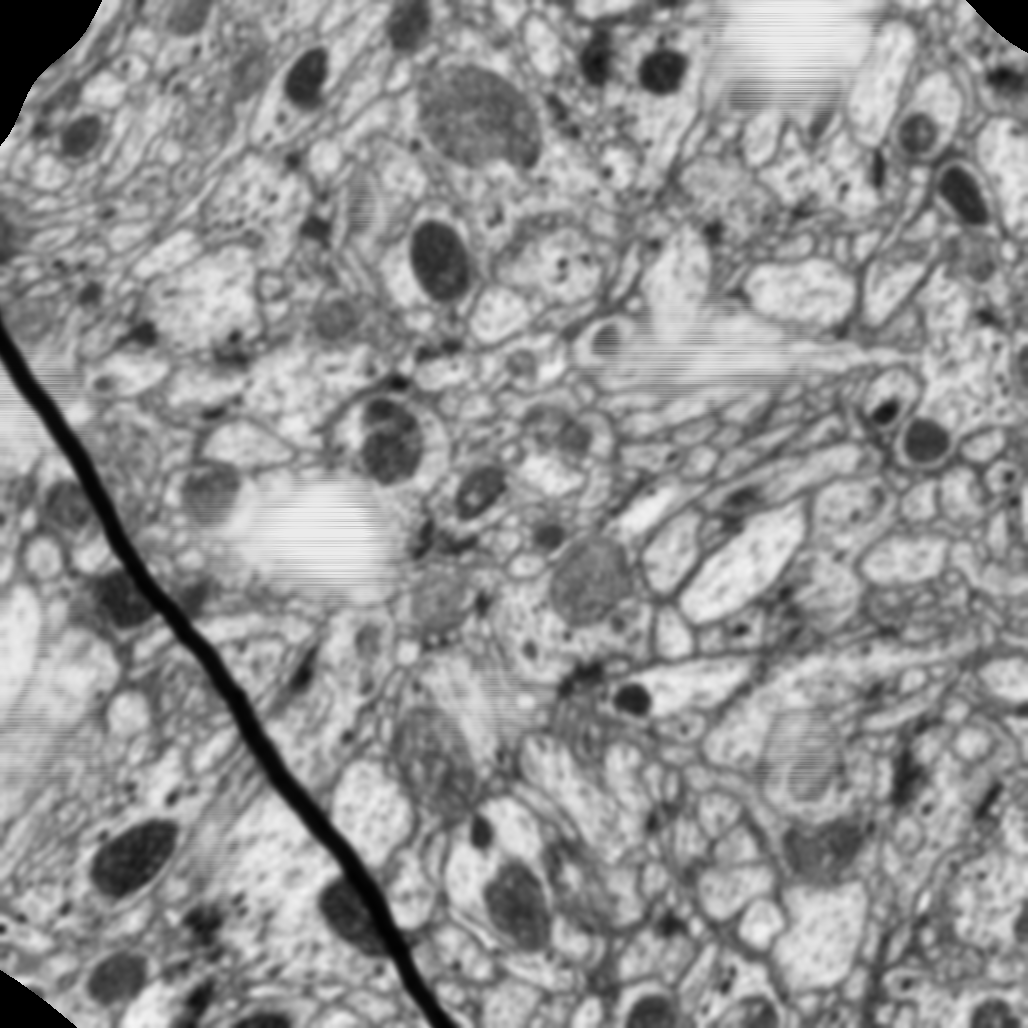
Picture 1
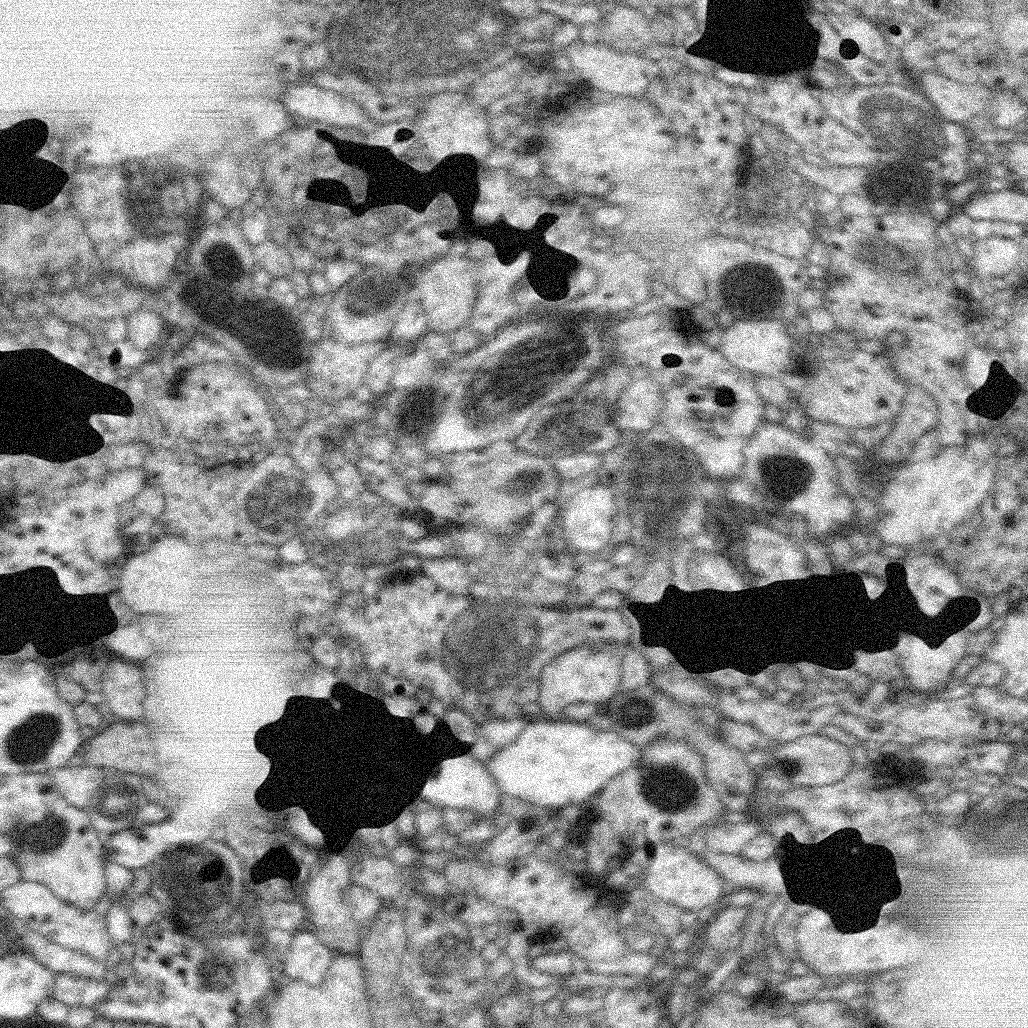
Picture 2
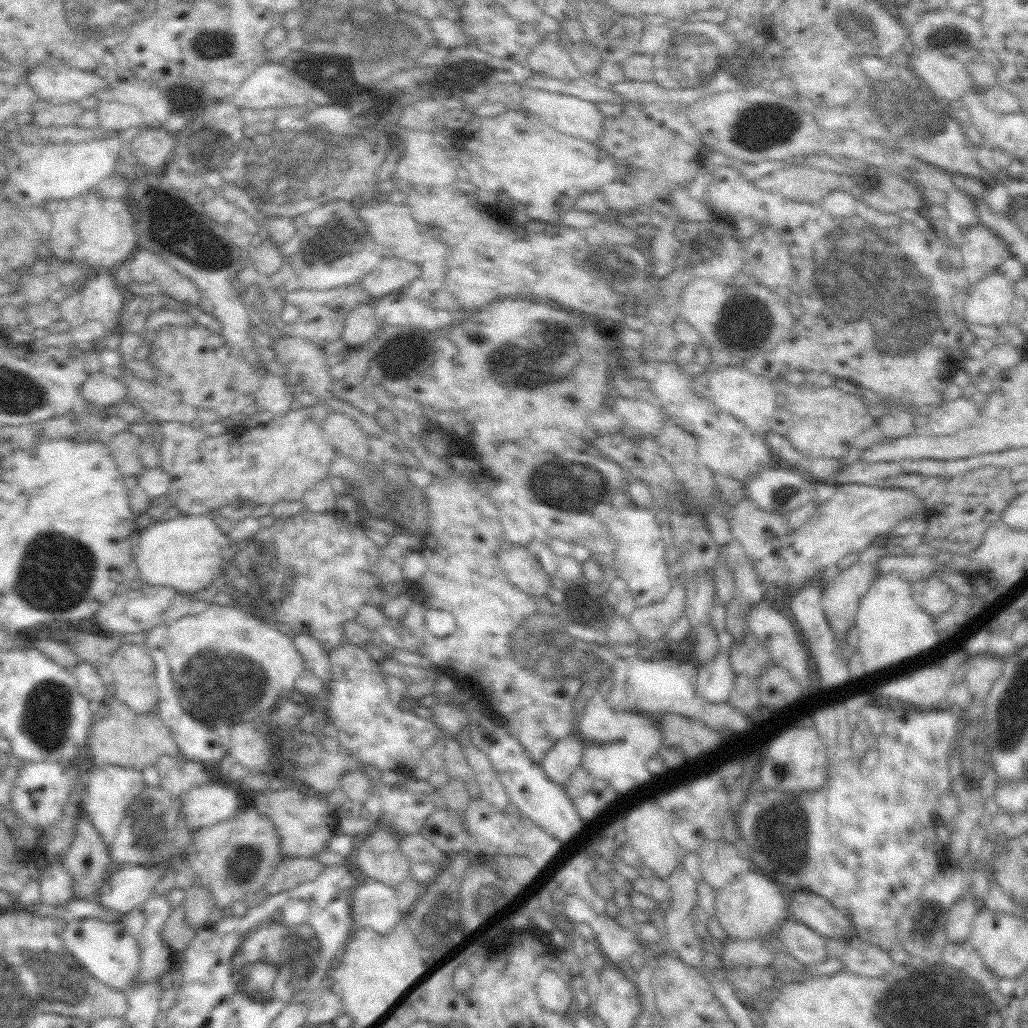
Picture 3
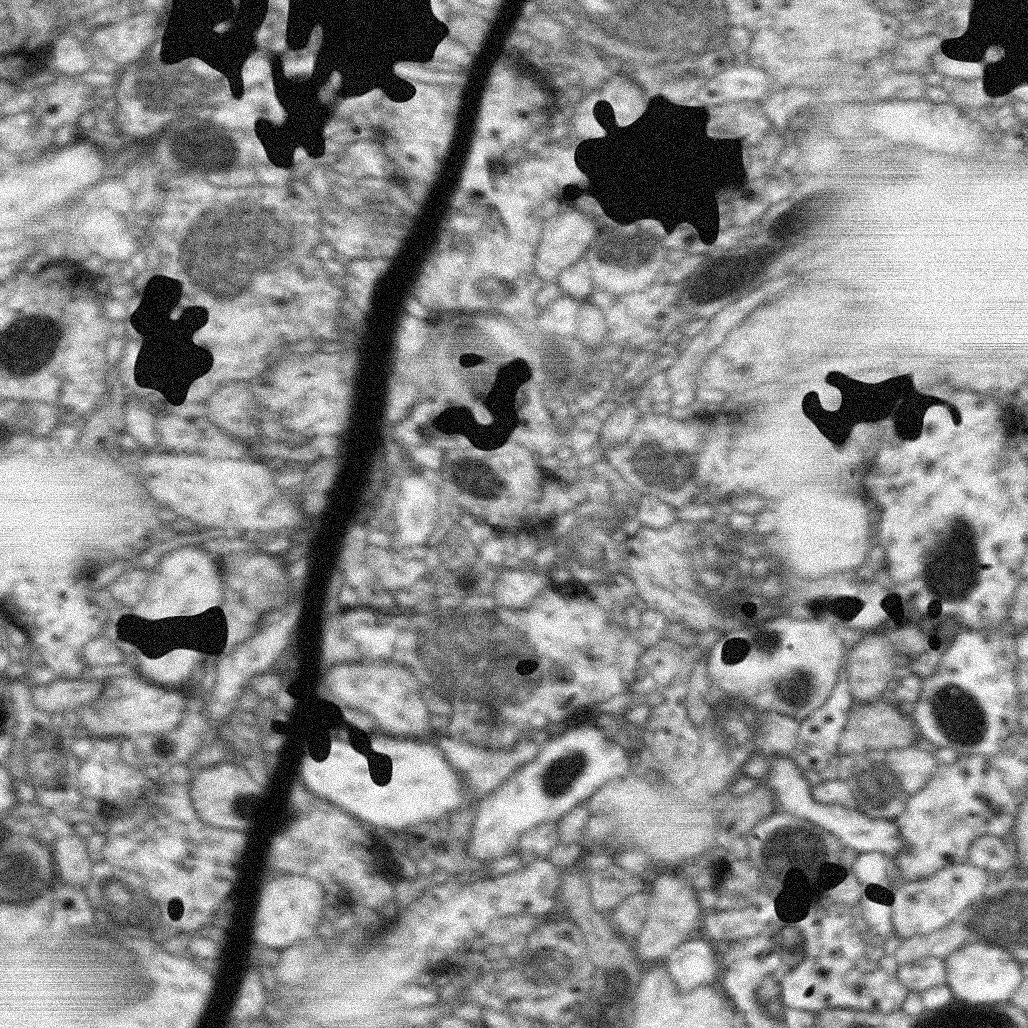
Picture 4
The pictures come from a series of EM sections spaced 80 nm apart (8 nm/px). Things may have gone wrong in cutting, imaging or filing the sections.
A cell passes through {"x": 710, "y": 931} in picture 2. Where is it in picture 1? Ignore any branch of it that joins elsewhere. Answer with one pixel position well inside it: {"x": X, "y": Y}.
{"x": 996, "y": 528}

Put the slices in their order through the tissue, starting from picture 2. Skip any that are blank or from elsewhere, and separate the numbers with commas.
2, 4, 1, 3

